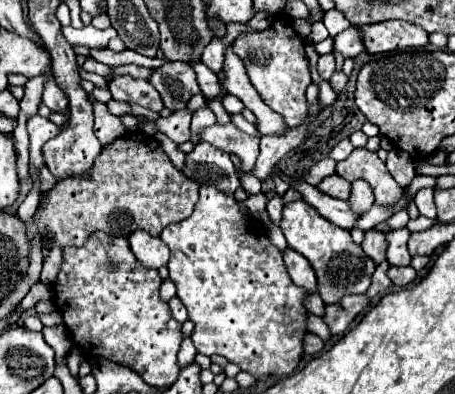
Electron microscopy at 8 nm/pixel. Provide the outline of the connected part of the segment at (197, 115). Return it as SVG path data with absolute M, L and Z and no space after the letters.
M198 108L194 114L192 114L192 142L200 142L198 140L198 132L204 128L204 126L210 126L212 122L216 122L216 116L210 108Z

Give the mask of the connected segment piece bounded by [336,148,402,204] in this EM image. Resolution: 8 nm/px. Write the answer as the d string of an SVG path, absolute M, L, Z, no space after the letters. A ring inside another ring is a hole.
M356 148L348 160L338 162L336 170L348 182L360 178L366 180L376 194L376 204L394 204L402 196L402 188L390 176L386 164L378 158L376 152L370 152L366 148Z

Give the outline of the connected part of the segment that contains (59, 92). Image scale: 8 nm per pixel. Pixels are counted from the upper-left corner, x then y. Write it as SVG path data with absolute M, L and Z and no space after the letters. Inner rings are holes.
M50 58L50 64L42 70L42 76L46 78L46 82L44 82L44 104L52 112L66 110L68 108L68 96L56 82L56 76L54 76L54 70L52 70L52 58Z

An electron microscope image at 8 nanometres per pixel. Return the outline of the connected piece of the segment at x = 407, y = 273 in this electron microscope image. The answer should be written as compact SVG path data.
M390 266L390 270L388 270L388 278L390 278L396 286L400 286L400 288L412 284L412 282L416 280L416 276L418 276L418 272L416 272L412 266L402 266L402 268Z

